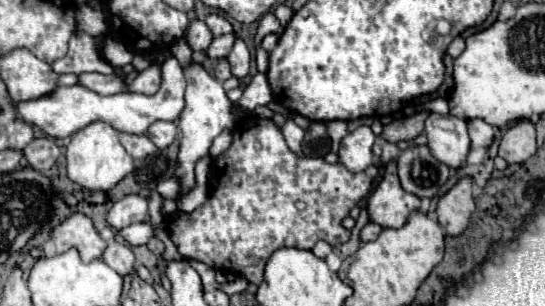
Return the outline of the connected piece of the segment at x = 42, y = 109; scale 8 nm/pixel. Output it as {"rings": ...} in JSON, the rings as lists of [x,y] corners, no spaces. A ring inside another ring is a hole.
{"rings":[[[166,57],[162,63],[162,85],[154,95],[140,95],[140,93],[118,93],[118,95],[98,95],[82,85],[72,87],[58,87],[50,97],[40,97],[38,101],[24,101],[18,107],[18,115],[28,121],[30,125],[40,127],[50,137],[70,137],[78,129],[94,123],[104,121],[110,123],[114,129],[122,133],[144,135],[154,121],[176,121],[184,109],[184,89],[186,79],[182,67],[176,57]]]}

